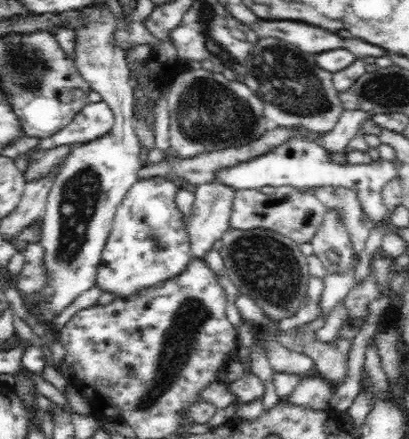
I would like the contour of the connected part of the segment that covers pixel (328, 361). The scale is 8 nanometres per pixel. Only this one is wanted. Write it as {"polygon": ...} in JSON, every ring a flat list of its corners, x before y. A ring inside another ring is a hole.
{"polygon":[[319,316,306,325,301,326,299,332,291,331,295,337,300,352,311,357,314,366,320,372,322,378,333,380,341,384,346,378,347,358,351,348,351,342,336,339,331,342,320,342,315,337,315,332,325,324,325,318]]}

